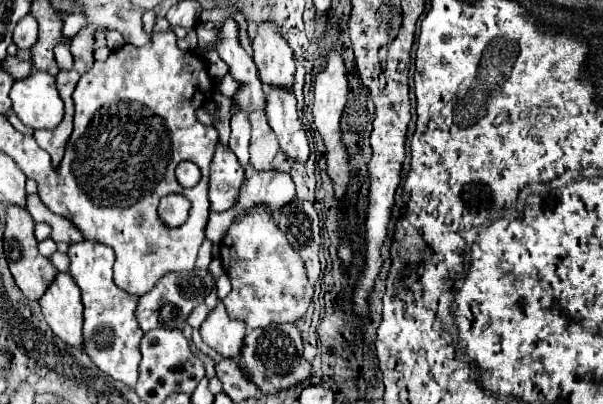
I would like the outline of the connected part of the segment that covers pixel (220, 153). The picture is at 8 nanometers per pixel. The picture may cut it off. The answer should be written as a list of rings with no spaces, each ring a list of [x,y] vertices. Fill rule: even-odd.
[[[218,143],[216,155],[210,165],[210,183],[208,183],[210,211],[222,212],[232,207],[236,203],[236,195],[242,181],[244,169],[240,167],[236,155]]]

